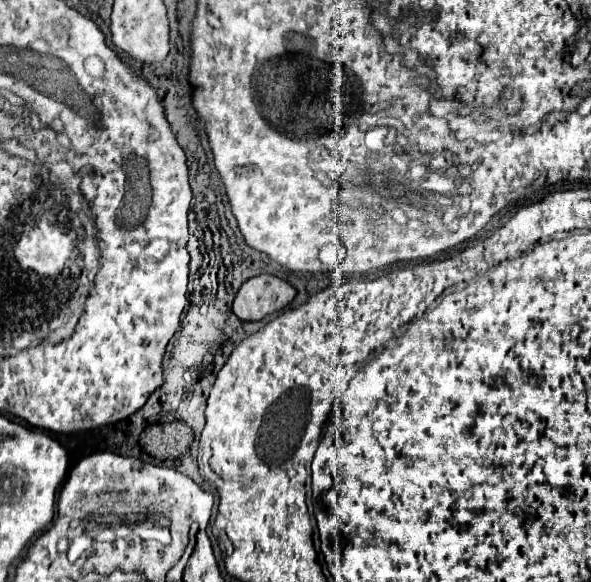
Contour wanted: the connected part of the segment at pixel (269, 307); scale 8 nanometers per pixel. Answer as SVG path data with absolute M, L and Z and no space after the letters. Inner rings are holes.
M260 274L240 286L232 304L232 312L244 322L262 320L264 316L290 304L294 296L296 290L288 282L270 274Z

